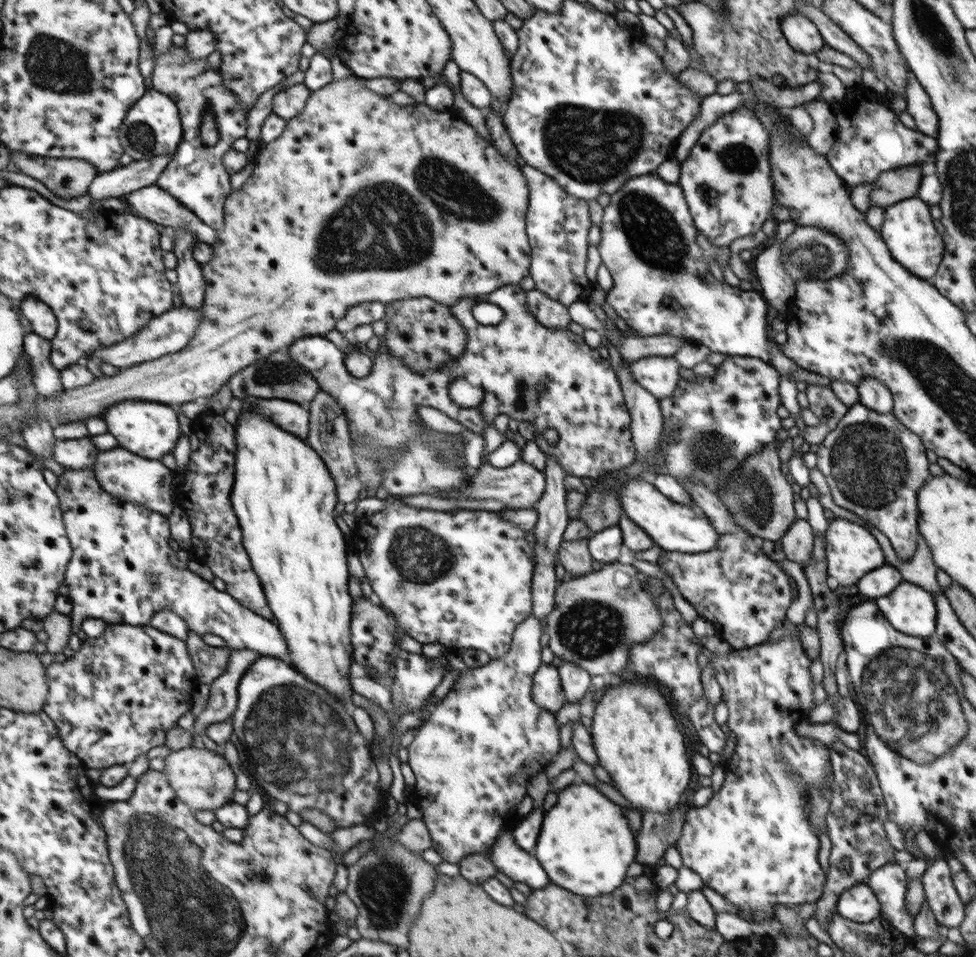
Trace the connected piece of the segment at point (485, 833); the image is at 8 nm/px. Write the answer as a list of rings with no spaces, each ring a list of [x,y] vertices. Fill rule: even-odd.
[[[530,614],[516,627],[513,634],[510,650],[502,658],[494,658],[488,664],[478,668],[469,669],[466,672],[458,671],[459,677],[454,683],[454,688],[439,701],[439,704],[430,712],[425,721],[415,730],[414,739],[408,746],[408,761],[415,777],[414,785],[419,797],[418,807],[422,811],[423,822],[427,825],[431,837],[432,848],[440,854],[444,861],[450,864],[457,864],[463,858],[471,854],[487,852],[495,844],[500,830],[502,830],[504,818],[509,812],[515,811],[516,804],[520,804],[527,795],[527,786],[532,777],[538,773],[544,773],[546,767],[554,760],[554,756],[561,750],[560,735],[554,712],[548,712],[540,708],[532,698],[532,685],[534,673],[542,665],[540,638],[542,638],[542,624],[539,618]]]

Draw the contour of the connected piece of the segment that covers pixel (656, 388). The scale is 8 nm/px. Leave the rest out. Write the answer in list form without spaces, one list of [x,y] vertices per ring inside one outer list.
[[[646,357],[630,365],[630,373],[656,399],[670,398],[676,392],[681,376],[680,365],[672,357]]]

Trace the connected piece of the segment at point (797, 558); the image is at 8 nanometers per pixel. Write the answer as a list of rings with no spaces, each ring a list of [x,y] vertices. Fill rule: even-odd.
[[[797,517],[780,540],[786,559],[801,565],[805,564],[811,558],[814,538],[810,523]]]

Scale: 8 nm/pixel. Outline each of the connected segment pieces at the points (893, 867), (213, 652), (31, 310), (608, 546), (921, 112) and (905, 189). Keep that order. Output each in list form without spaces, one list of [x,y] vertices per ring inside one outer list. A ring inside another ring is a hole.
[[[908,862],[904,864],[890,864],[884,865],[882,869],[874,870],[867,881],[867,885],[873,890],[876,898],[881,904],[882,914],[898,929],[902,934],[908,938],[916,939],[916,931],[914,928],[914,917],[911,912],[906,908],[906,895],[908,892],[908,878],[906,878],[906,867]]]
[[[192,632],[187,638],[188,650],[191,658],[195,661],[200,682],[211,685],[228,666],[231,649],[210,646],[203,641],[203,638]]]
[[[34,297],[20,301],[20,310],[24,318],[30,321],[30,331],[48,341],[52,341],[57,332],[57,318],[53,310]]]
[[[618,525],[593,533],[588,541],[589,551],[593,556],[593,560],[598,560],[598,562],[604,562],[605,564],[618,561],[623,544],[623,534]]]
[[[908,71],[905,98],[906,111],[915,120],[917,131],[930,137],[938,136],[937,114],[932,108],[928,93],[912,71]]]
[[[918,165],[884,171],[872,182],[871,206],[886,208],[912,198],[918,192],[922,177],[922,169]]]

